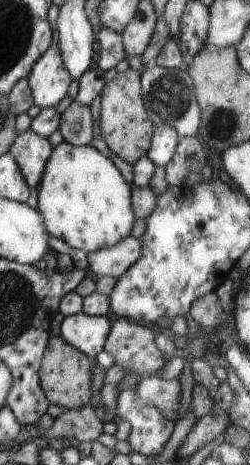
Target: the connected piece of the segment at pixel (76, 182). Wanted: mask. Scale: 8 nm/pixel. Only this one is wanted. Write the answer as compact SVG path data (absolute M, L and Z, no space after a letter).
M62 141L54 146L44 167L40 184L36 187L36 192L38 196L36 209L44 219L47 232L76 250L80 248L89 253L114 246L120 242L120 239L130 236L136 220L132 210L131 186L128 186L112 159L102 155L92 145L79 147Z

